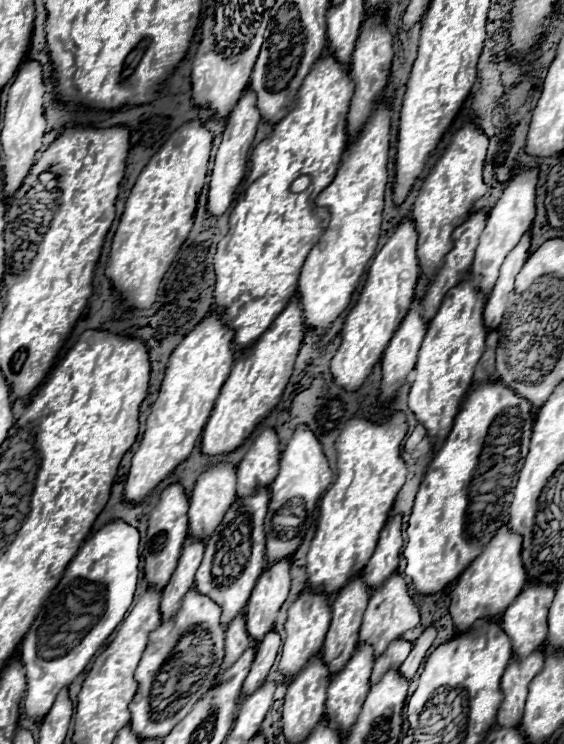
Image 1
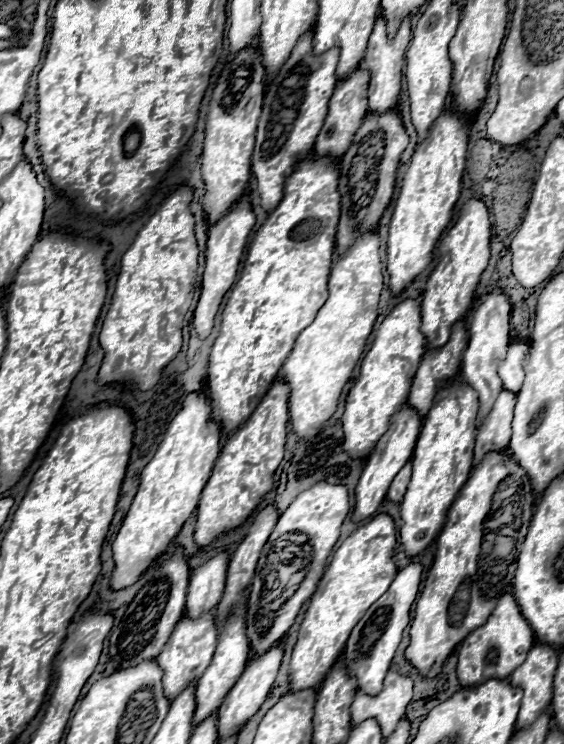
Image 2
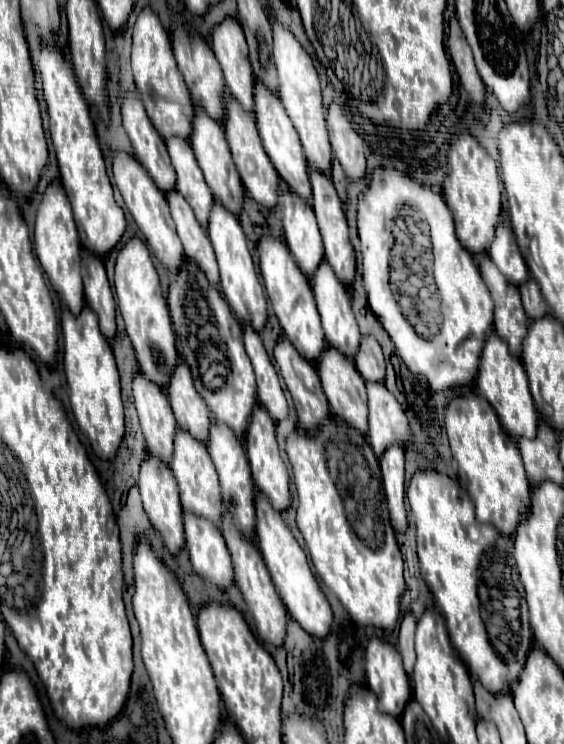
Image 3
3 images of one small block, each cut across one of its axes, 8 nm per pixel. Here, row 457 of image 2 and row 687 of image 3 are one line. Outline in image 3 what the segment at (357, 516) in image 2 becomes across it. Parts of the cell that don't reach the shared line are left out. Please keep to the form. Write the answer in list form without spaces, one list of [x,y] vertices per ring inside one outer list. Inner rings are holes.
[[[374,636],[366,646],[368,688],[380,698],[382,712],[400,718],[410,700],[410,678],[396,646]]]

